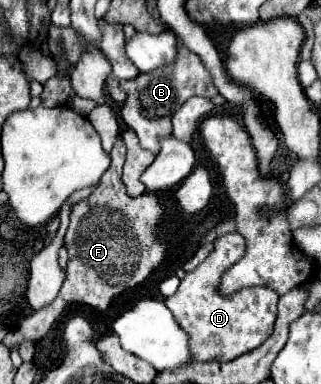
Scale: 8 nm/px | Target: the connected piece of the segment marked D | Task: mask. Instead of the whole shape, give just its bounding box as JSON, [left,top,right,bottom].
[165,233,279,363]

